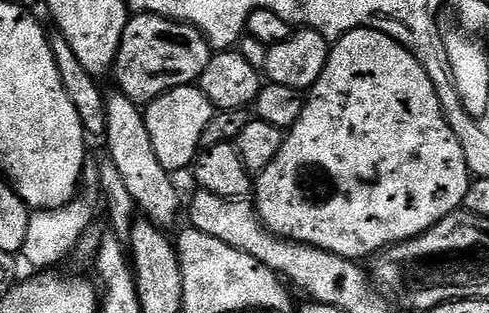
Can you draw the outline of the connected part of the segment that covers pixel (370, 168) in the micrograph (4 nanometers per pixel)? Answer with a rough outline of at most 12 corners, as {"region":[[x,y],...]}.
{"region":[[331,43],[255,179],[281,239],[364,260],[463,207],[426,68]]}

